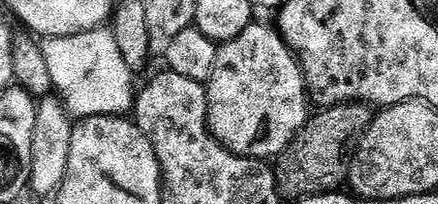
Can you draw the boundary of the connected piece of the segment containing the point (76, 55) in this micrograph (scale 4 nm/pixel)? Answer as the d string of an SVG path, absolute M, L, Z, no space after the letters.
M100 26L72 36L53 36L41 44L52 86L72 117L123 116L132 111L137 95L131 89L133 71L125 64L112 29Z

